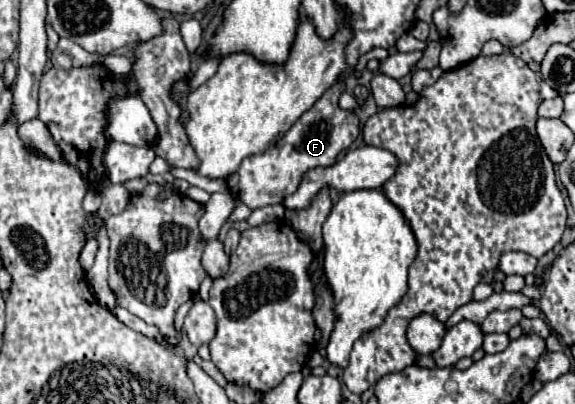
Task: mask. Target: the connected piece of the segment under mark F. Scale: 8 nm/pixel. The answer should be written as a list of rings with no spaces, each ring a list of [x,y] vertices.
[[[345,84],[331,86],[315,104],[309,108],[291,128],[289,132],[269,150],[261,154],[247,156],[239,170],[239,192],[237,198],[243,200],[249,208],[261,208],[267,204],[281,204],[283,198],[295,194],[301,184],[303,174],[313,168],[333,166],[337,156],[345,152],[359,136],[359,118],[351,110],[339,108],[339,96],[345,90]]]

